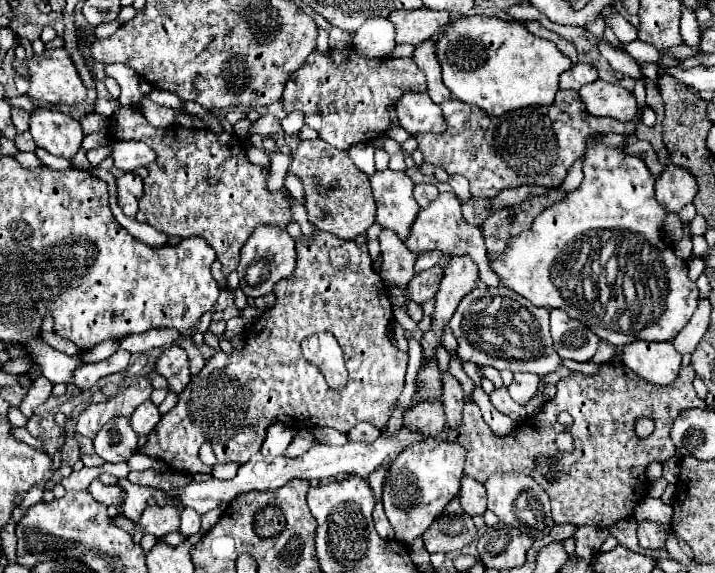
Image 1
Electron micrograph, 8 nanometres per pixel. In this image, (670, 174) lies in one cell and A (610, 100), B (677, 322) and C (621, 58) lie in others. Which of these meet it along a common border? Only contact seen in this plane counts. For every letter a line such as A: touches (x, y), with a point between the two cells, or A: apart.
A: apart
B: touches (656, 198)
C: apart

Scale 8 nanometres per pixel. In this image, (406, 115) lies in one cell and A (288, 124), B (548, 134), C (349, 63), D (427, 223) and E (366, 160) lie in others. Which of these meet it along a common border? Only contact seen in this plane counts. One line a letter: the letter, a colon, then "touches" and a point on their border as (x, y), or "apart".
A: apart
B: touches (436, 132)
C: touches (405, 93)
D: apart
E: apart

